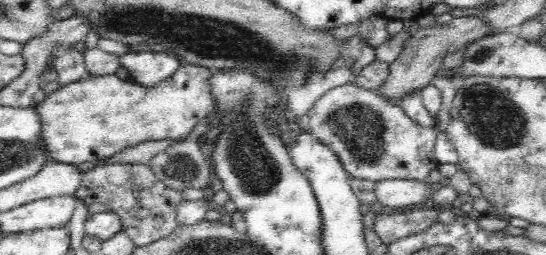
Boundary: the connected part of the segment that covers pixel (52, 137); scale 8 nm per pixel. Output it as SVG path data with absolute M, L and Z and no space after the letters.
M182 64L175 74L164 78L154 85L142 85L133 78L119 78L117 74L94 75L89 71L78 81L64 84L46 95L46 98L35 105L43 121L46 148L55 163L79 165L81 163L99 161L119 154L127 148L135 148L143 142L161 140L185 140L196 124L207 118L217 106L217 99L211 89L210 68L199 65Z

